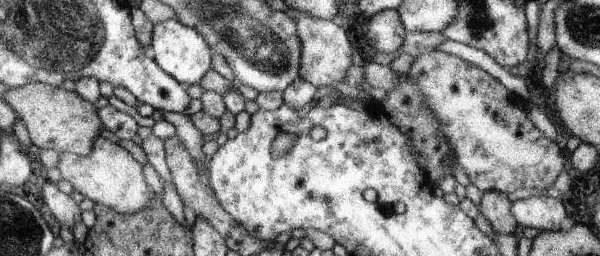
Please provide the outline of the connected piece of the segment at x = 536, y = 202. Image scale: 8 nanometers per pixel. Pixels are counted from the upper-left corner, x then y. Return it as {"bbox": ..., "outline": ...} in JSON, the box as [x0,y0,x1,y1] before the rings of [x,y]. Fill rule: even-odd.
{"bbox":[513,197,565,231],"outline":[[[535,197],[517,200],[513,205],[515,219],[524,228],[533,227],[539,231],[555,231],[565,219],[565,207],[557,198]]]}

